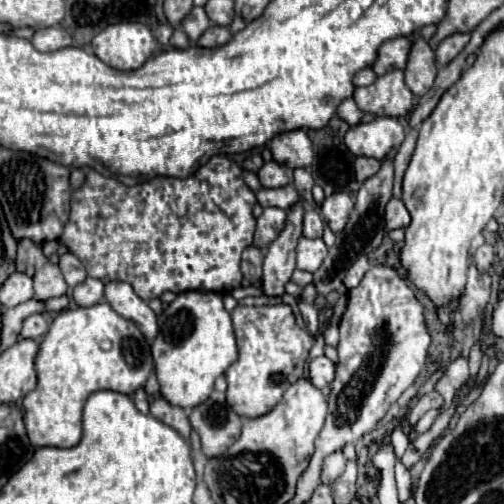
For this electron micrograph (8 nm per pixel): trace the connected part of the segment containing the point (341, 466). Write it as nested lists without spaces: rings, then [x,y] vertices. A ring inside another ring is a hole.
[[[335,451],[331,453],[325,463],[323,463],[323,473],[321,473],[321,481],[325,485],[331,485],[341,473],[345,471],[345,457],[341,451]]]

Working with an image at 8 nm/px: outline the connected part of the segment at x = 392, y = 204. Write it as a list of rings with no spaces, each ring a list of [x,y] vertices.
[[[391,199],[385,207],[385,227],[387,227],[387,231],[407,227],[409,221],[411,221],[411,217],[409,217],[403,201],[401,199]]]

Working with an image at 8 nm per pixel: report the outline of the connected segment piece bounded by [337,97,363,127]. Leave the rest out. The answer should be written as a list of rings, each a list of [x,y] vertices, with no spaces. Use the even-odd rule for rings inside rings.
[[[349,97],[349,99],[345,99],[345,101],[337,107],[337,115],[353,127],[353,125],[357,125],[357,123],[361,121],[361,115],[363,115],[363,113],[361,113],[359,107],[355,105],[355,101]]]

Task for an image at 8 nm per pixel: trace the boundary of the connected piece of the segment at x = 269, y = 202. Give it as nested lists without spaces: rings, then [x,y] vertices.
[[[293,185],[279,187],[279,189],[259,189],[259,193],[257,193],[257,201],[263,209],[265,207],[279,207],[283,211],[289,211],[289,207],[295,205],[299,199],[301,197]]]

